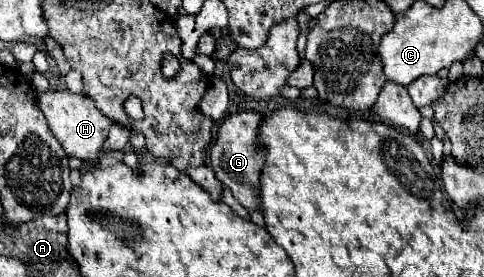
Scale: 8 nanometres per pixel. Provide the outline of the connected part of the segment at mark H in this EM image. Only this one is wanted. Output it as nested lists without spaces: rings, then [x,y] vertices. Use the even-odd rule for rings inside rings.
[[[44,92],[38,98],[38,106],[46,116],[46,122],[50,126],[50,130],[54,132],[54,136],[58,138],[58,142],[64,146],[68,156],[76,156],[80,160],[86,162],[94,162],[108,138],[108,130],[112,126],[112,122],[108,118],[104,118],[104,114],[96,108],[96,104],[80,94],[72,94],[72,92]]]

